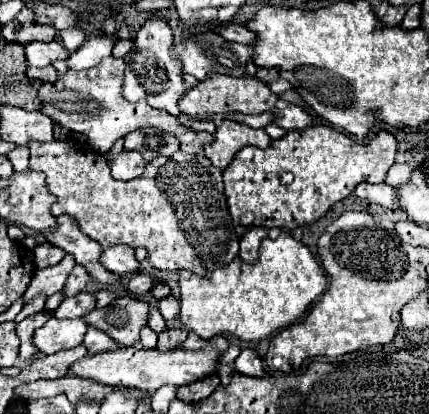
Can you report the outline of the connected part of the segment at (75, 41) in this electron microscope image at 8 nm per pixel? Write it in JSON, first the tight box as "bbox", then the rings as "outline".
{"bbox":[61,27,86,52],"outline":[[[77,27],[67,29],[69,30],[61,31],[61,41],[68,52],[73,52],[83,44],[86,36],[84,32]]]}

